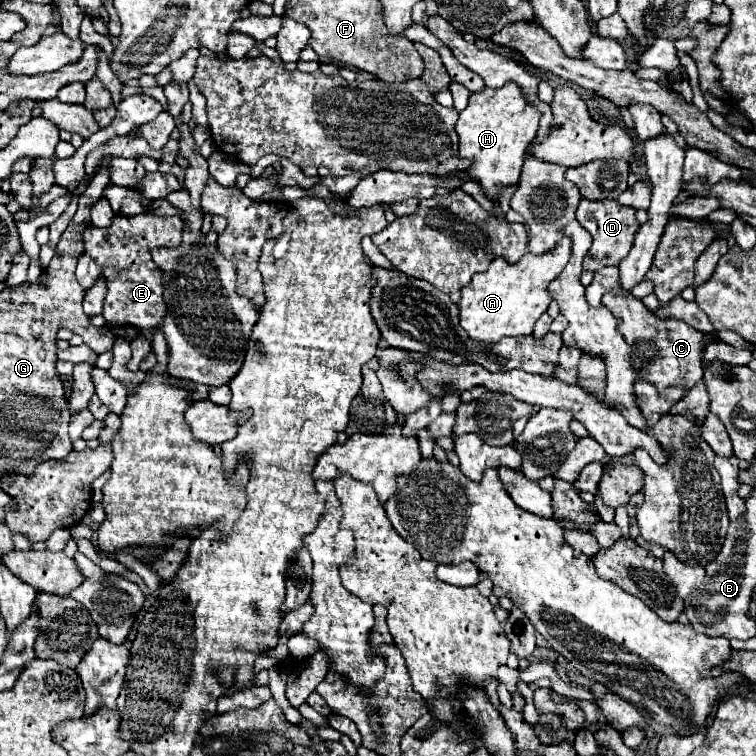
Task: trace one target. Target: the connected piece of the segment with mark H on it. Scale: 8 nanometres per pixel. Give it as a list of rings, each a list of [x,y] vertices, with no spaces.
[[[512,82],[504,84],[502,88],[484,88],[482,92],[474,92],[470,96],[468,106],[460,112],[460,118],[456,122],[456,134],[460,140],[460,158],[472,160],[472,168],[468,170],[484,188],[488,198],[494,198],[496,194],[500,194],[506,186],[516,184],[520,178],[520,170],[522,170],[522,156],[526,146],[534,140],[536,132],[538,132],[538,122],[540,122],[540,112],[528,102],[526,94]]]

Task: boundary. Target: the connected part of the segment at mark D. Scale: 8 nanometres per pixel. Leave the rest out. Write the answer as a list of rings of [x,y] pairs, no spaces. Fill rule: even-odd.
[[[582,200],[582,226],[592,234],[592,246],[583,259],[583,269],[596,272],[606,266],[618,266],[618,262],[630,252],[640,222],[636,220],[636,210],[620,206],[616,200]]]

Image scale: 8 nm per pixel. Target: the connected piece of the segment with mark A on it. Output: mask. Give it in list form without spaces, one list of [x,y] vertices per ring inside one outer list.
[[[562,238],[558,242],[558,246],[554,246],[548,254],[524,254],[518,262],[510,264],[504,256],[492,260],[492,264],[488,266],[486,272],[482,274],[474,274],[470,284],[462,290],[462,300],[460,300],[460,326],[468,332],[470,338],[494,344],[504,336],[524,336],[524,334],[532,334],[532,328],[536,324],[536,320],[546,312],[548,304],[552,302],[552,296],[548,294],[548,284],[562,272],[562,268],[566,266],[568,258],[572,252],[572,240],[570,238]]]

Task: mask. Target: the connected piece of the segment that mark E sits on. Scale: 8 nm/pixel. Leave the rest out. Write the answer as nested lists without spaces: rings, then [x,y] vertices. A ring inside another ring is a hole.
[[[148,212],[136,214],[136,216],[116,216],[116,220],[108,228],[94,228],[88,226],[88,230],[82,234],[84,236],[84,248],[86,252],[78,260],[76,268],[76,278],[82,288],[92,288],[98,278],[106,280],[106,306],[102,316],[110,326],[136,326],[140,330],[152,330],[160,326],[164,314],[166,314],[166,304],[162,300],[162,272],[156,268],[152,262],[150,250],[156,246],[166,246],[166,248],[176,248],[180,246],[182,240],[182,220],[178,216],[154,216]]]

